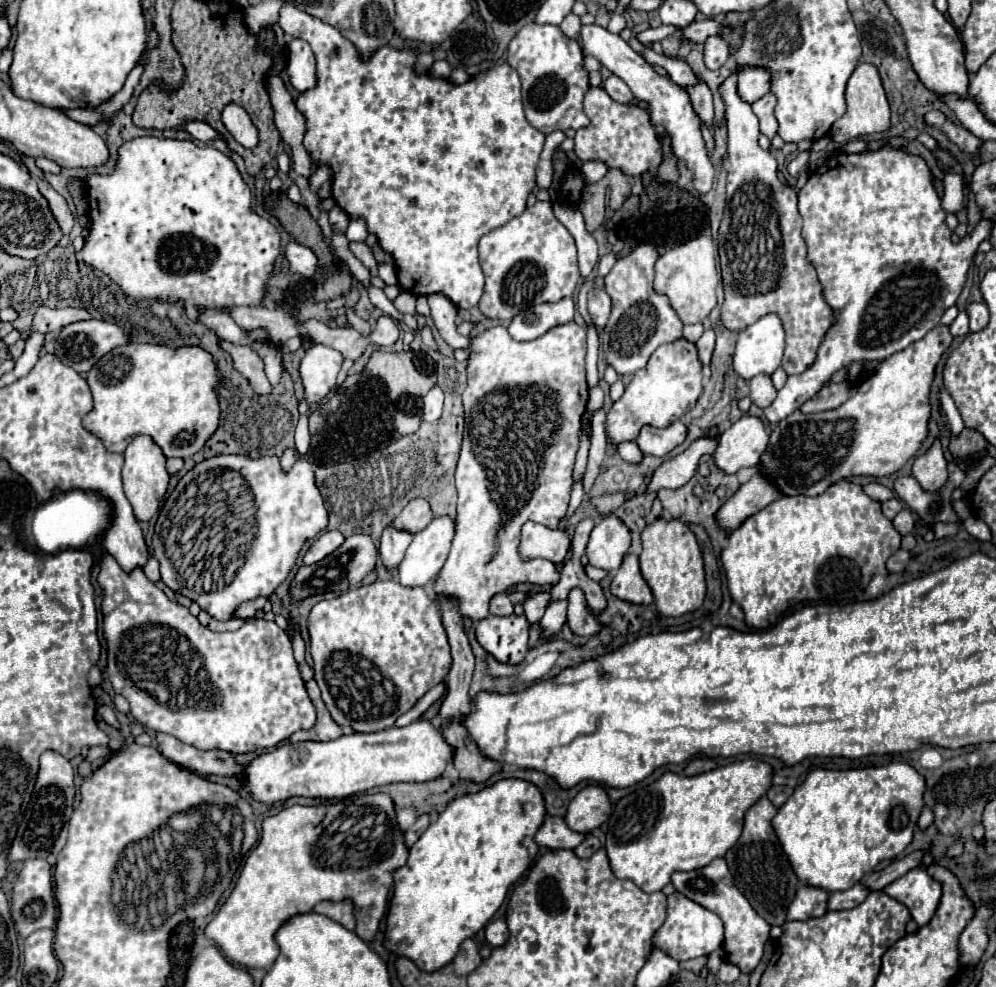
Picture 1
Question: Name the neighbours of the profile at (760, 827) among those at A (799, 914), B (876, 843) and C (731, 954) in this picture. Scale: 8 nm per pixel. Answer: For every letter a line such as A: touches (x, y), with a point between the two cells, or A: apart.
A: touches (790, 902)
B: touches (782, 848)
C: touches (744, 894)

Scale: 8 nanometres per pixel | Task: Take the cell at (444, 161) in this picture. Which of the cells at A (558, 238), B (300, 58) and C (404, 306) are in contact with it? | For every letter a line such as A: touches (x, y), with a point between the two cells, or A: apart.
A: touches (478, 255)
B: touches (315, 62)
C: touches (409, 291)

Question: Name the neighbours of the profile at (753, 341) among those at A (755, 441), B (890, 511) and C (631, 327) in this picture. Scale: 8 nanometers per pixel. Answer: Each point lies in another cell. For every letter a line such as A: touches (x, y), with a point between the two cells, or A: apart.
A: apart
B: apart
C: apart

